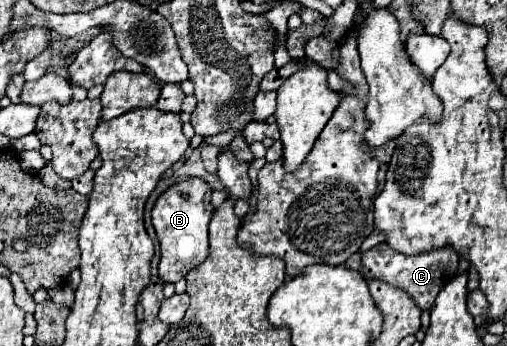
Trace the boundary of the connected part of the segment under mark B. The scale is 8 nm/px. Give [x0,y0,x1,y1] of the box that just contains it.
[152,178,212,282]

